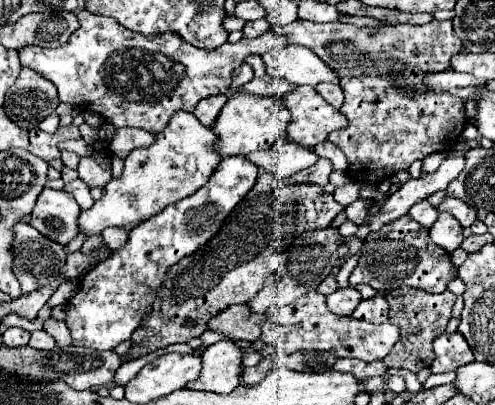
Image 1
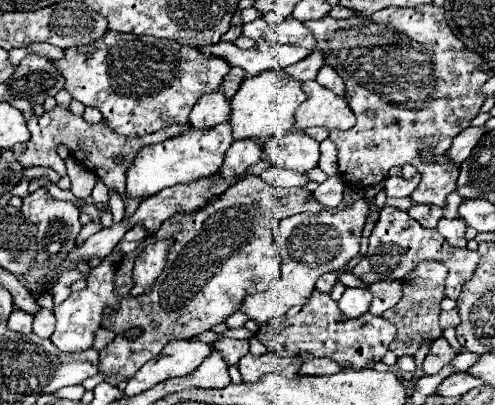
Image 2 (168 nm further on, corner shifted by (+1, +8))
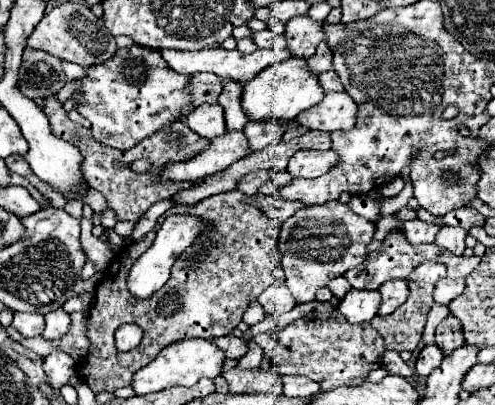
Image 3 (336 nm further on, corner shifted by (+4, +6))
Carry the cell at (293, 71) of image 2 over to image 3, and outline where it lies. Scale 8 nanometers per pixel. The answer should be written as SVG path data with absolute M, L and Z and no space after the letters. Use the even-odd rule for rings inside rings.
M321 42L317 46L317 52L311 58L307 58L307 62L309 62L309 70L313 74L321 74L321 72L331 70L331 66L333 66L333 54L331 54L329 44L327 42Z

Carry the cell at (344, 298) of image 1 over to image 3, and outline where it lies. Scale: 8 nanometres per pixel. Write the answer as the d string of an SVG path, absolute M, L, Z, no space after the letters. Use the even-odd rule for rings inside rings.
M349 290L341 300L337 310L347 318L347 322L369 322L381 306L381 294L377 290Z

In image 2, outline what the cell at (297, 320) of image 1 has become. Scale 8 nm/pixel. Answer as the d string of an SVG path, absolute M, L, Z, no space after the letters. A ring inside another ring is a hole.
M312 290L306 304L294 306L284 316L262 324L256 338L270 352L280 356L300 356L304 360L326 356L344 366L372 368L388 352L388 344L396 338L396 326L390 320L368 312L358 318L346 318L338 312L338 304L328 296L328 292Z

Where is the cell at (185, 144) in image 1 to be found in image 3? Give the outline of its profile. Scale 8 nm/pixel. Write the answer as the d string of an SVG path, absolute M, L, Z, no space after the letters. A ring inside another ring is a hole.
M227 132L215 140L211 146L187 162L171 162L161 174L163 180L199 180L209 174L223 172L233 162L249 154L247 138L243 132Z

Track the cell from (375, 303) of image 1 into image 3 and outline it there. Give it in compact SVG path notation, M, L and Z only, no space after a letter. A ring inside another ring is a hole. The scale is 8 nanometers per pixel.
M395 280L395 282L385 282L379 288L383 296L383 304L379 308L379 316L389 316L393 314L409 296L409 286L407 280Z

